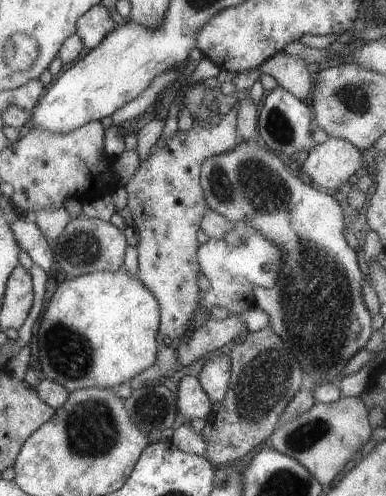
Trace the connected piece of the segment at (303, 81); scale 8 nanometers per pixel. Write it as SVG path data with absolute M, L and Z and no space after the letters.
M276 52L266 58L259 66L260 75L271 75L278 86L284 91L288 90L296 99L304 99L310 91L310 74L307 66L297 56Z

